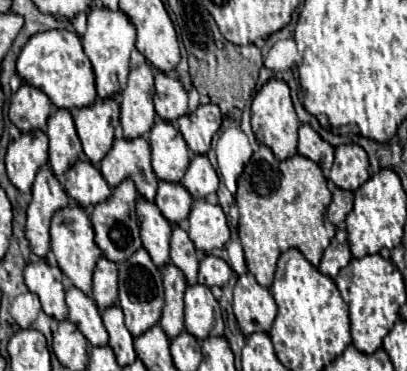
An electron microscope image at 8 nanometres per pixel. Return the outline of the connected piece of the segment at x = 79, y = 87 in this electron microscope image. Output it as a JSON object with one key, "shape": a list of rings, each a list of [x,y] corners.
{"shape":[[[45,30],[31,36],[17,58],[17,72],[25,82],[45,92],[57,108],[81,108],[97,98],[93,66],[83,52],[79,36],[69,30]]]}

